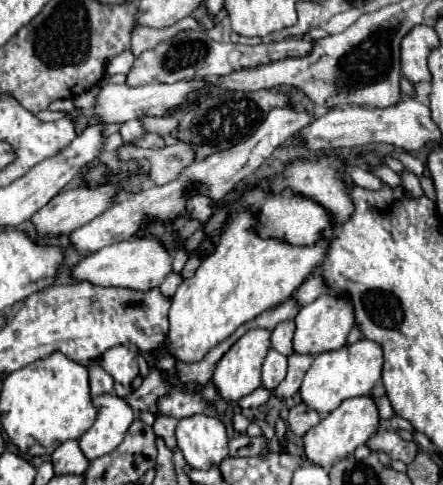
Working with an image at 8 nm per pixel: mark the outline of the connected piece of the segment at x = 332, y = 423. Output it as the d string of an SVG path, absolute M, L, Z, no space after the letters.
M359 396L359 398L349 398L343 400L339 408L335 408L327 418L323 418L315 428L309 428L309 432L303 438L303 450L305 458L317 466L329 468L337 460L345 458L347 454L353 454L357 446L365 444L371 434L379 430L379 414L377 406L371 396Z

